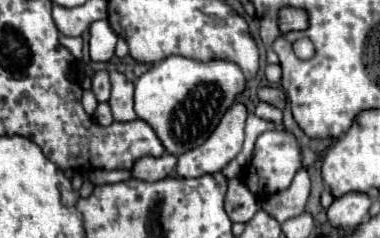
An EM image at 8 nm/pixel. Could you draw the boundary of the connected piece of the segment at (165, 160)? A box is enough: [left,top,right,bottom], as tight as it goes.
[132,154,176,182]

